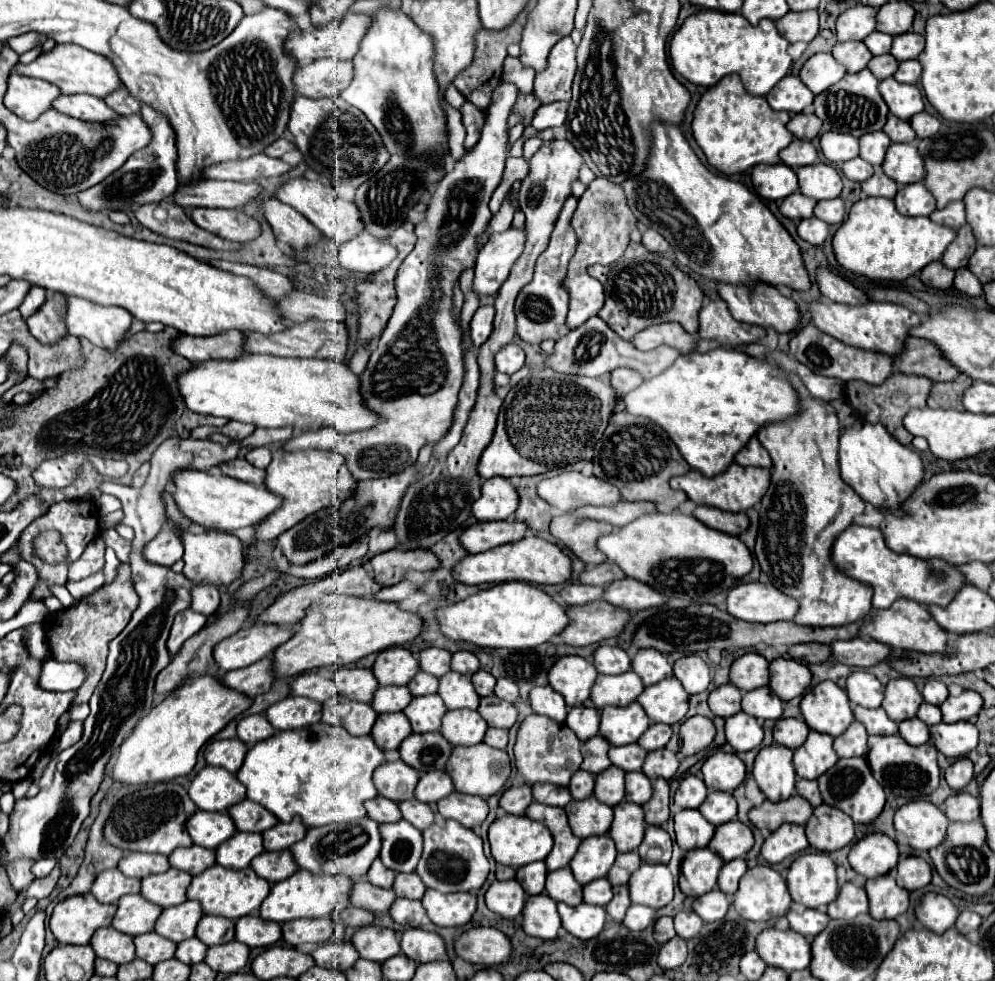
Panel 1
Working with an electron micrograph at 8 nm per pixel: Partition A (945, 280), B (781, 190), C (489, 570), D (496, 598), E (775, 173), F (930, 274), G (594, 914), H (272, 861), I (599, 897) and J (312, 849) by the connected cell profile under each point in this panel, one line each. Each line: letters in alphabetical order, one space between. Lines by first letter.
A F
B E
C
D
G
H
I
J

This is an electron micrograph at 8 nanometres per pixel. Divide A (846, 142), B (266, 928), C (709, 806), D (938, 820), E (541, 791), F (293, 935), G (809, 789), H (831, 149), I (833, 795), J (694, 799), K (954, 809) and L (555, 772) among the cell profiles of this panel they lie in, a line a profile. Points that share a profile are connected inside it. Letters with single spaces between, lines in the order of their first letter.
A H
B
C
D
E
F
G
I
J
K
L

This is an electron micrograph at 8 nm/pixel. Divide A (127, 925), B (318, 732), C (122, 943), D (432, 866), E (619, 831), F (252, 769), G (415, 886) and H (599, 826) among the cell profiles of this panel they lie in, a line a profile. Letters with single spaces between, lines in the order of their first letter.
A
B F
C
D
E
G
H

